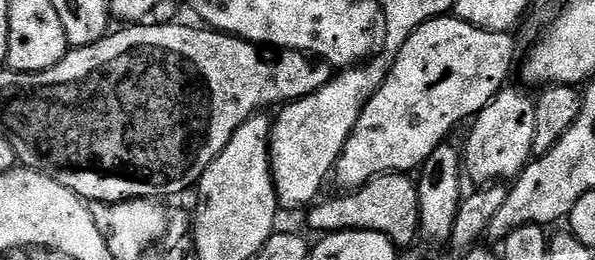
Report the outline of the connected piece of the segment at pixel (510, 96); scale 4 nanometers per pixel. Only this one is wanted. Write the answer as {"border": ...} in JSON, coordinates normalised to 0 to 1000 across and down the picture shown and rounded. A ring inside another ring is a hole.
{"border":[[[844,338],[788,473],[783,550],[773,562],[773,638],[797,700],[830,700],[835,685],[862,692],[892,619],[897,569],[897,412],[892,381],[871,346]]]}

